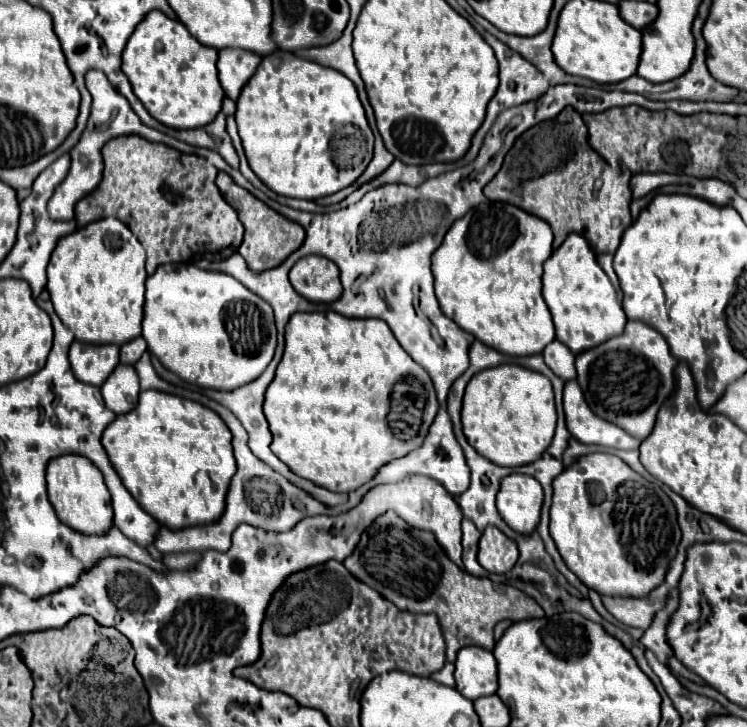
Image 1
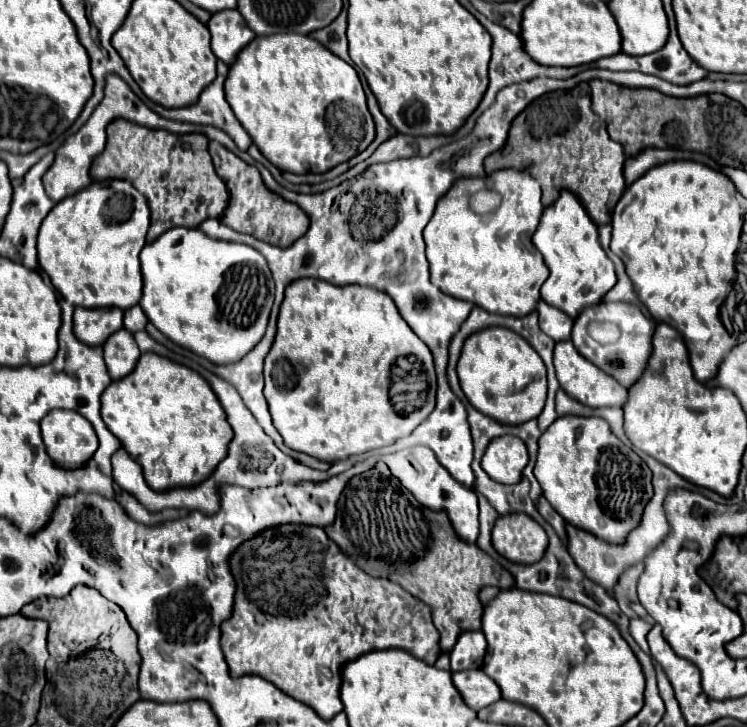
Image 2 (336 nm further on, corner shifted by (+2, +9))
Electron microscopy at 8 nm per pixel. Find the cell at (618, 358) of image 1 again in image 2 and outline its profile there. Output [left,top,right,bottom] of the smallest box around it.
[571,302,653,388]

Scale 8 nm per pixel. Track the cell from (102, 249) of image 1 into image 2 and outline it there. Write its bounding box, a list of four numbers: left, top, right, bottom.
[39,180,149,310]

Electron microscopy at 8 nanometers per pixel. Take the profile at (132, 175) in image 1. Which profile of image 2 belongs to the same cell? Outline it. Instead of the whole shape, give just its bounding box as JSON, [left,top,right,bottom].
[93,120,229,242]

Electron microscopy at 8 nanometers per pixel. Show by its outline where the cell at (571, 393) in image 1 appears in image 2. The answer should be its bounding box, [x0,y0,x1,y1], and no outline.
[553,340,627,408]

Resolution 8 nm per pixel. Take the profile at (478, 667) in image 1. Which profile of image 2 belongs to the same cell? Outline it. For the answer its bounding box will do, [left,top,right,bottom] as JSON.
[451,632,487,670]

